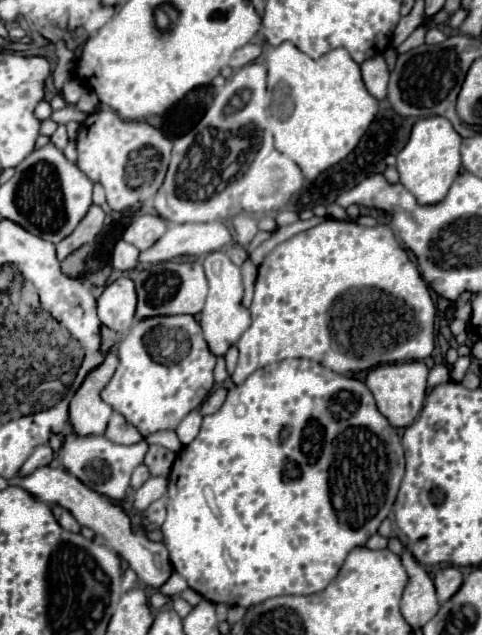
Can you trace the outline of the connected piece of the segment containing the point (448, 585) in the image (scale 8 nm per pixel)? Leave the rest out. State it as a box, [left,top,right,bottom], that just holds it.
[434,567,464,603]

